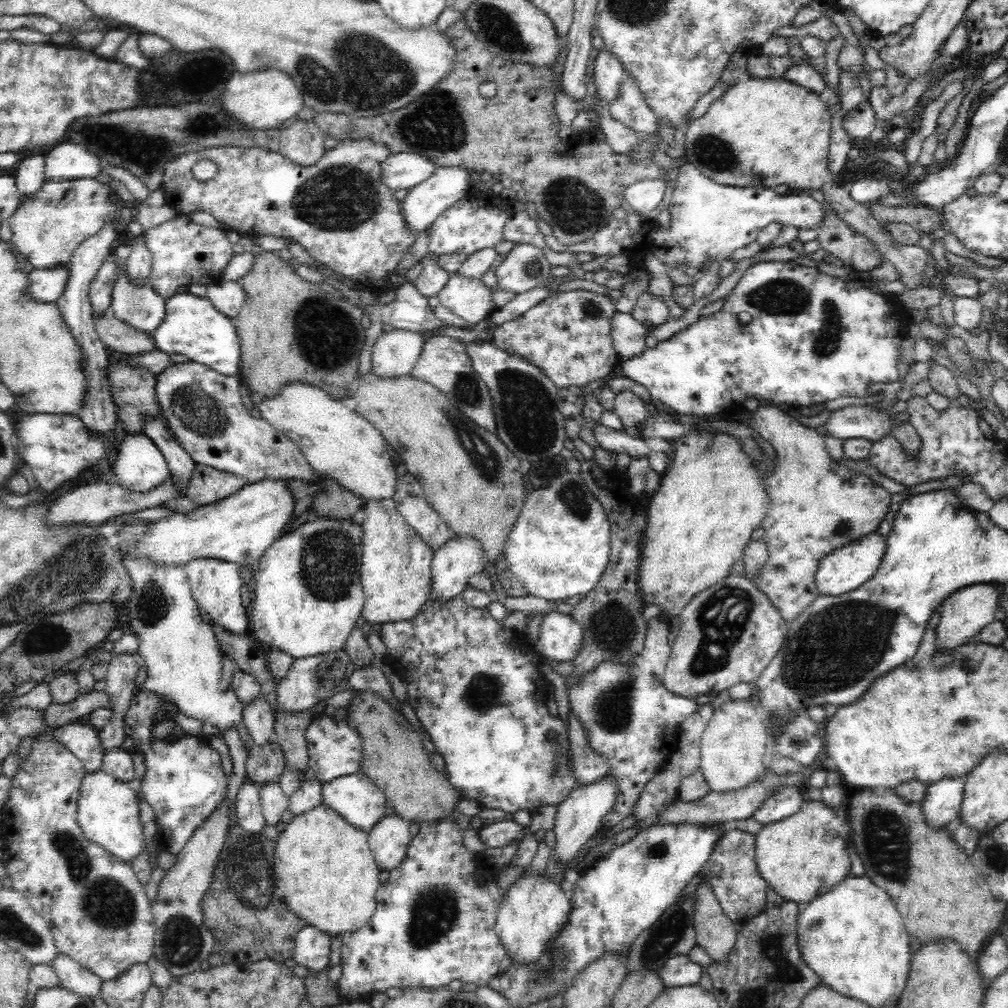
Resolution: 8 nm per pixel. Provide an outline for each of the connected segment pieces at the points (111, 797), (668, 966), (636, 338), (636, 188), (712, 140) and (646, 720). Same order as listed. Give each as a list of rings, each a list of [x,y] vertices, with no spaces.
[[[101,769],[86,773],[81,778],[77,803],[77,823],[88,841],[102,846],[116,858],[128,861],[130,864],[133,858],[143,851],[145,840],[139,816],[139,803],[136,793],[130,789],[128,782],[118,780]]]
[[[687,954],[672,957],[658,971],[664,986],[668,988],[697,985],[704,967],[692,962]]]
[[[615,311],[611,318],[611,340],[620,361],[639,355],[645,349],[647,336],[644,328],[630,313]]]
[[[646,179],[631,185],[624,190],[624,200],[641,215],[656,209],[667,189],[666,182],[662,179]]]
[[[750,77],[728,88],[723,98],[708,106],[704,116],[691,121],[688,130],[685,131],[684,156],[700,174],[707,176],[716,184],[737,186],[737,188],[765,186],[771,189],[778,184],[786,184],[791,192],[796,189],[820,190],[829,206],[836,211],[836,215],[848,223],[854,231],[874,241],[876,251],[880,251],[884,260],[890,261],[896,267],[898,279],[905,286],[904,291],[922,286],[922,271],[926,266],[929,252],[920,245],[904,246],[894,242],[893,236],[883,229],[883,225],[872,216],[870,210],[858,205],[850,197],[848,188],[838,187],[835,184],[834,175],[829,172],[827,165],[832,120],[833,114],[829,111],[829,105],[825,100],[820,99],[818,94],[784,78],[768,80]]]
[[[600,662],[592,672],[588,672],[586,676],[579,676],[575,683],[567,688],[567,692],[569,710],[581,722],[592,750],[600,758],[607,760],[609,767],[605,776],[609,776],[615,782],[616,802],[612,805],[612,810],[601,818],[601,829],[608,830],[632,814],[639,802],[640,794],[644,791],[644,786],[652,780],[652,776],[658,774],[660,768],[667,764],[668,758],[678,750],[680,724],[694,714],[700,704],[694,699],[668,692],[663,686],[662,678],[642,672],[635,663],[625,666],[614,662]]]

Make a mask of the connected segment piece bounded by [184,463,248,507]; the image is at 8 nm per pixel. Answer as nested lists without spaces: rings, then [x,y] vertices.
[[[195,463],[184,495],[201,507],[232,496],[244,485],[248,485],[245,477]]]

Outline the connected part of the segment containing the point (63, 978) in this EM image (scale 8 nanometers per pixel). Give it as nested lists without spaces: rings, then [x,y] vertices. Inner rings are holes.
[[[59,953],[56,954],[56,959],[52,960],[50,966],[59,978],[60,987],[86,1000],[94,1001],[99,998],[103,980],[88,969],[81,967],[76,960]]]

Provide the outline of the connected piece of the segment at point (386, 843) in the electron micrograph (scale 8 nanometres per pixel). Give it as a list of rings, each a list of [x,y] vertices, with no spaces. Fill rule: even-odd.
[[[397,814],[384,816],[368,833],[367,843],[381,870],[400,866],[410,844],[409,822]]]

